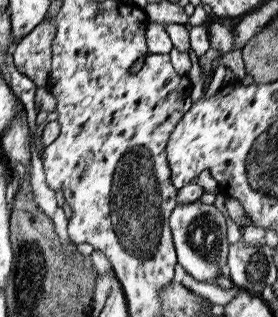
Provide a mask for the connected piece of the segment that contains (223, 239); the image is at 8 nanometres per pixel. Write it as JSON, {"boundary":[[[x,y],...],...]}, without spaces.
{"boundary":[[[200,199],[194,203],[178,203],[176,209],[172,209],[170,219],[170,233],[172,233],[172,245],[176,253],[178,265],[188,273],[192,279],[200,283],[214,283],[218,285],[218,277],[226,275],[226,261],[228,261],[228,229],[226,229],[226,217],[214,207],[206,205]]]}

